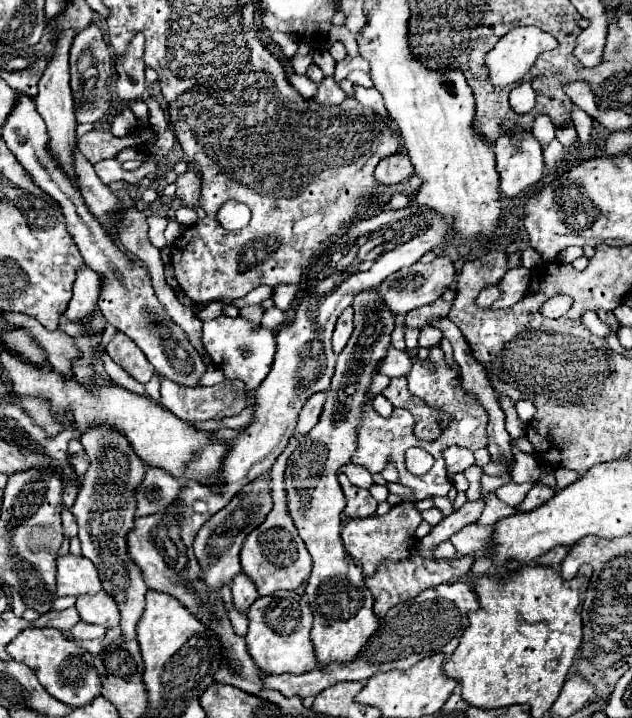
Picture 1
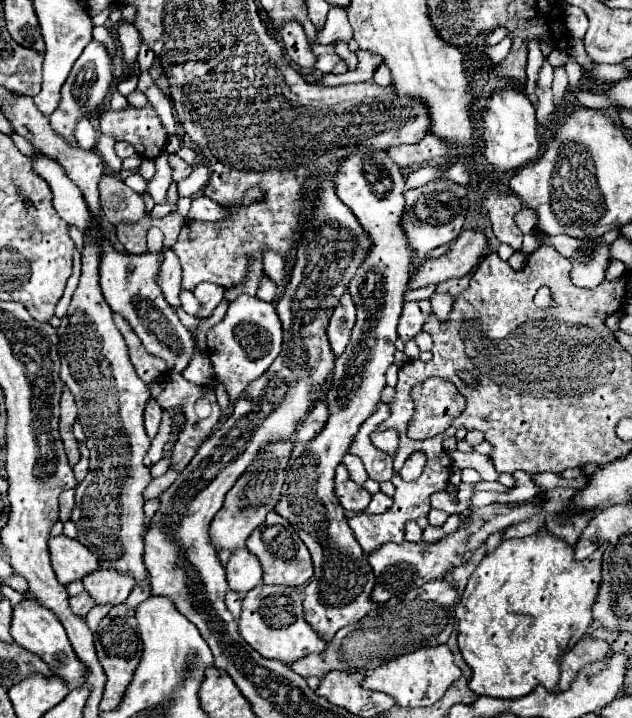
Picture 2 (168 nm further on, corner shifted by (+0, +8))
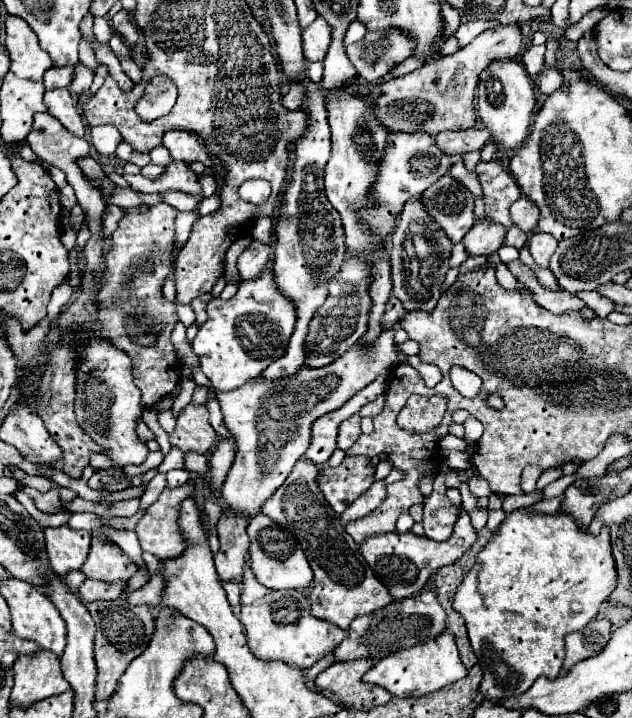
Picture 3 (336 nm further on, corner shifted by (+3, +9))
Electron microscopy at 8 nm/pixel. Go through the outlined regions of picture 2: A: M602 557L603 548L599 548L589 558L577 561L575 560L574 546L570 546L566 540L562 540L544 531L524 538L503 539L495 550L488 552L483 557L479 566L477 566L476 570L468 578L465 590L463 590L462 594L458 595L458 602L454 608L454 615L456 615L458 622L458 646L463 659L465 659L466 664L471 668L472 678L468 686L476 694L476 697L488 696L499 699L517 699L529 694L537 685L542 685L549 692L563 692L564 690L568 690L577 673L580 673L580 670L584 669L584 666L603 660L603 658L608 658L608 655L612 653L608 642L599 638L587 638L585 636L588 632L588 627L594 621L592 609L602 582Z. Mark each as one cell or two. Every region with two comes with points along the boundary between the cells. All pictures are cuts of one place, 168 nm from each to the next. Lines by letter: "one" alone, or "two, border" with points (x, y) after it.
A: two, border (584, 636), (560, 657), (556, 690)

